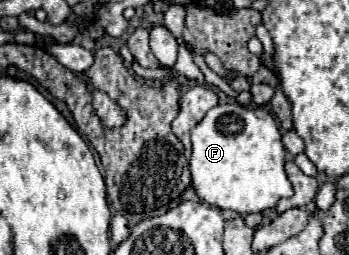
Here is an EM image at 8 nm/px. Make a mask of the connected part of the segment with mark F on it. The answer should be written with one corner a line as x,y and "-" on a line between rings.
222,103
210,109
204,119
190,131
192,139
192,157
190,157
190,175
196,195
218,209
230,209
240,215
262,213
272,209
282,197
292,197
292,183
284,173
284,155
282,133
274,117
262,107
242,107
238,103

